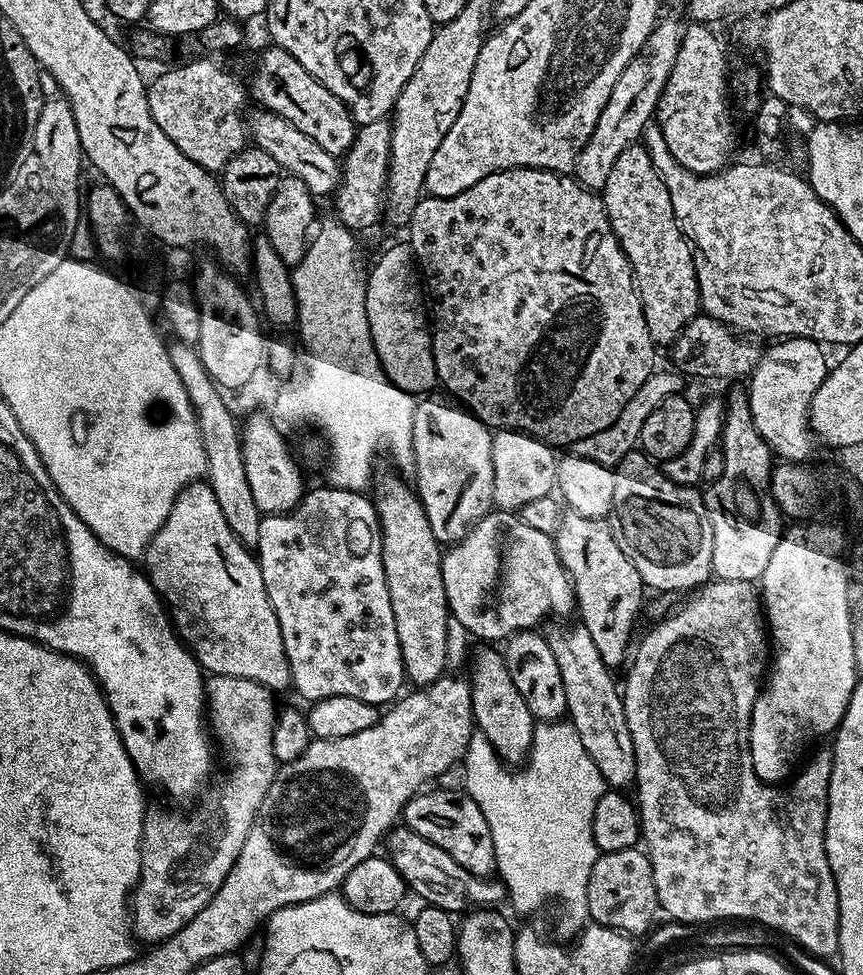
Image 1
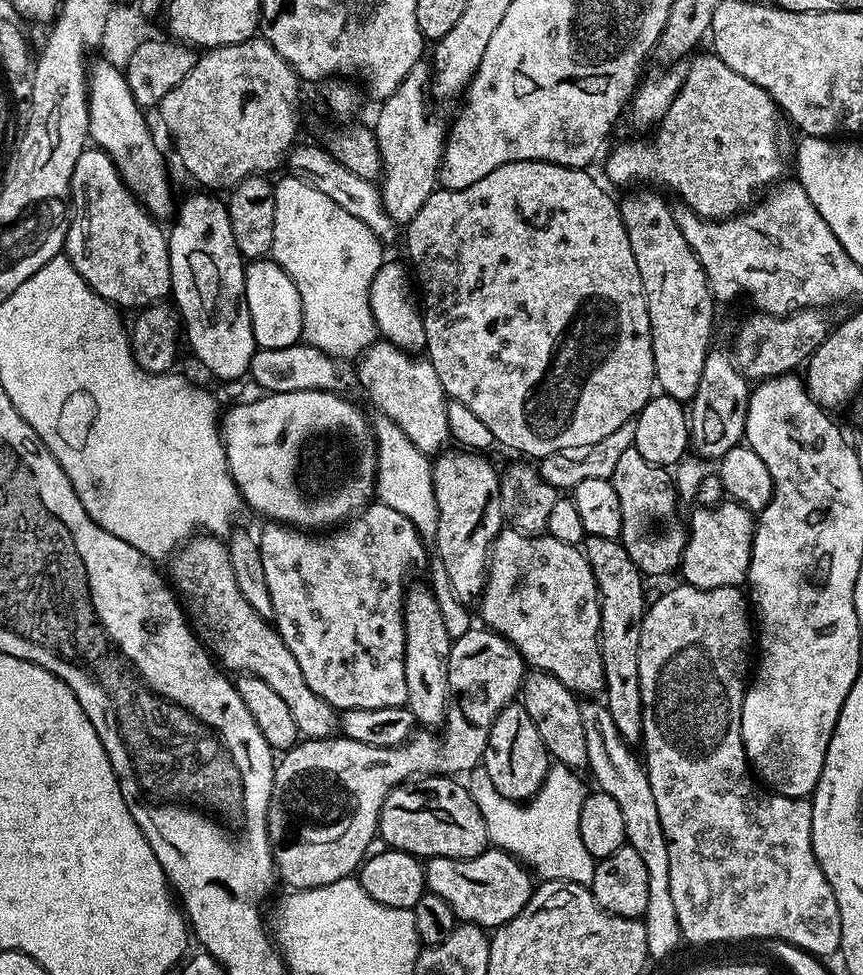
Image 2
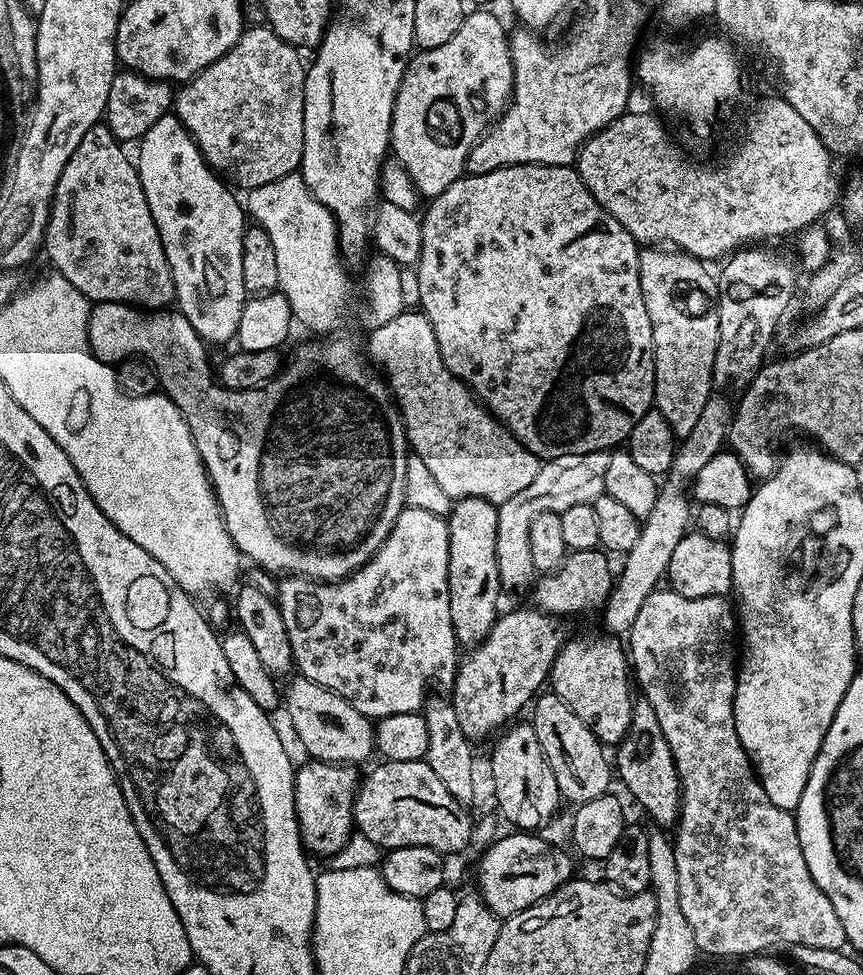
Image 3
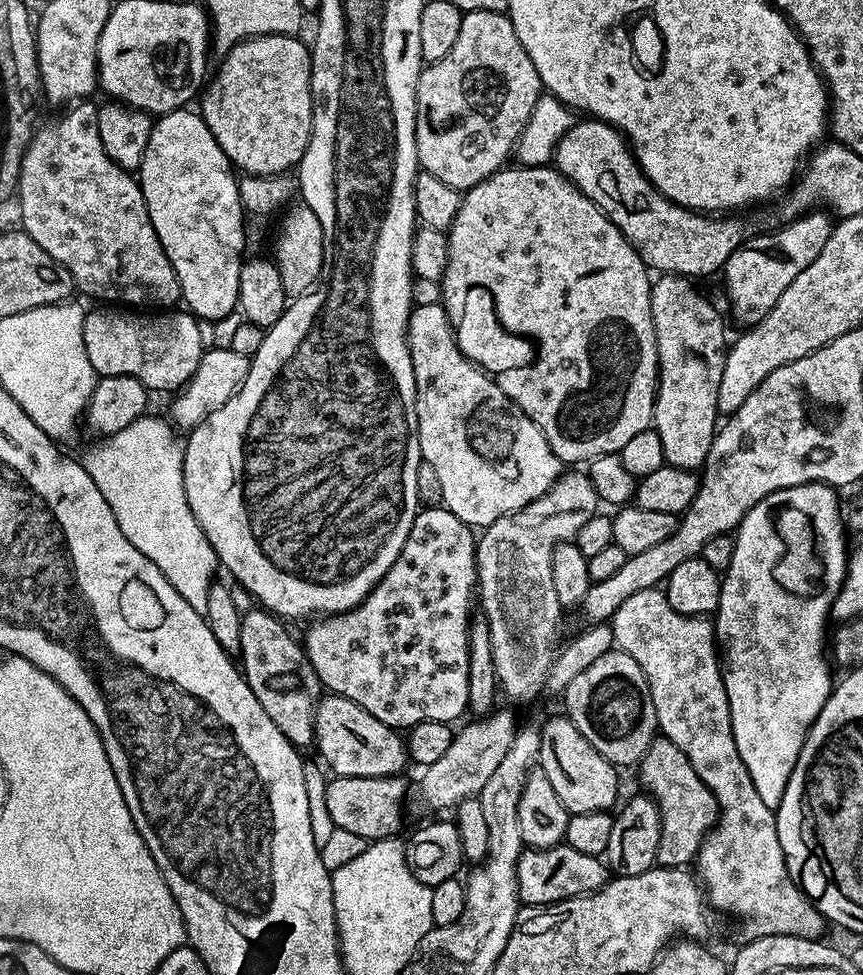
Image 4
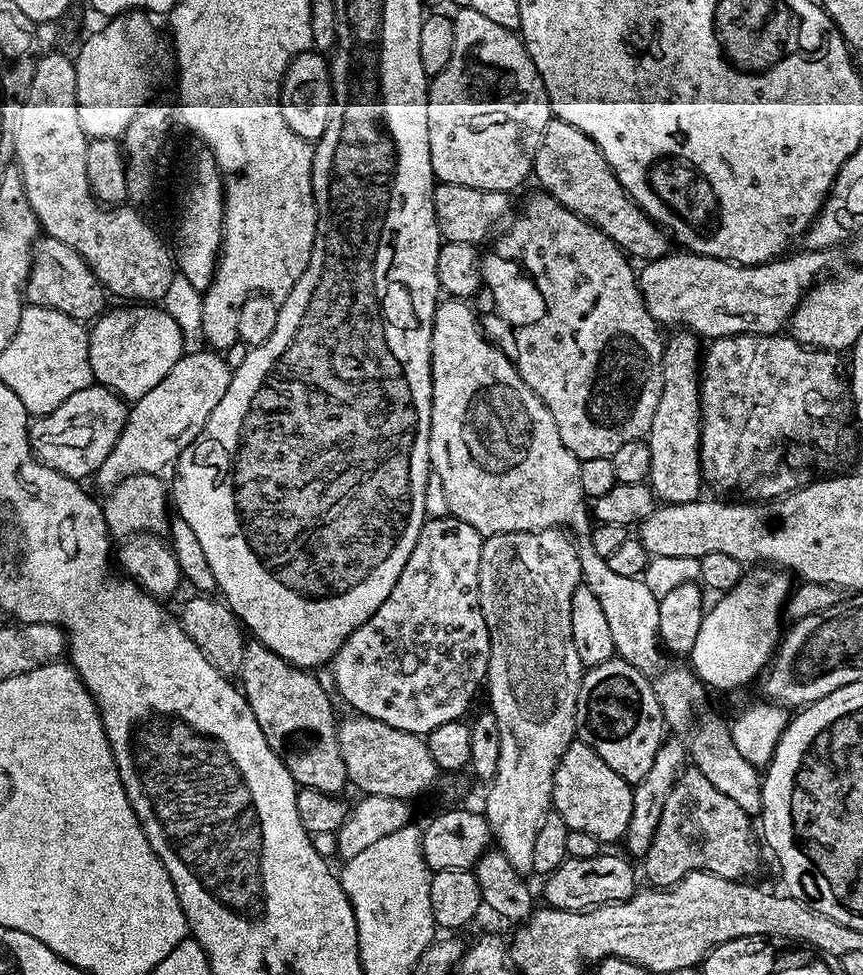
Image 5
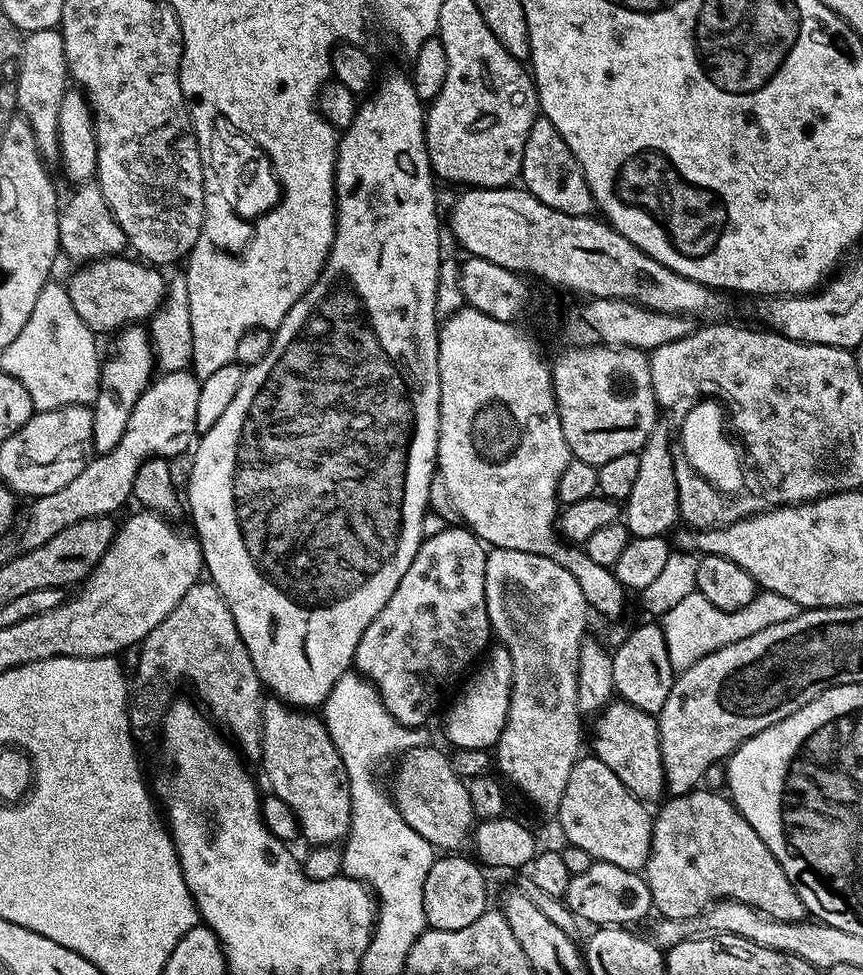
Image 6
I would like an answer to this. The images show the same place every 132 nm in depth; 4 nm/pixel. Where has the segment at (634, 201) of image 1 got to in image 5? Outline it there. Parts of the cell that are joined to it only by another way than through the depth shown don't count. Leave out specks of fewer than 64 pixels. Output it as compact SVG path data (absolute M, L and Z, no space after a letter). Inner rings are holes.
M676 330L671 334L663 345L664 385L660 387L658 410L654 410L654 422L646 437L650 450L647 483L652 485L657 501L685 504L702 496L699 462L702 344L694 332Z

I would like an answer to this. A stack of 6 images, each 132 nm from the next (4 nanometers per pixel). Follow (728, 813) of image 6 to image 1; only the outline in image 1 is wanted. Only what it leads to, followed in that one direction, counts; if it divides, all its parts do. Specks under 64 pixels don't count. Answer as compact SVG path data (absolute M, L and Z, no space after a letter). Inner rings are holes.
M569 511L561 515L554 539L558 558L572 582L574 608L577 613L580 611L579 623L584 625L590 638L594 638L594 646L598 646L604 665L619 669L619 664L629 659L632 631L646 595L638 570L634 570L634 562L618 550L607 519L582 518L582 514Z

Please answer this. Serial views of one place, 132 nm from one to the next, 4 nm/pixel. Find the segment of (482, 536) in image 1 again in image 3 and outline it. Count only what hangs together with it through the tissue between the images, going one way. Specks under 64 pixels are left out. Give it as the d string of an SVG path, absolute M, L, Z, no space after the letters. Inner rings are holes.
M591 548L581 552L569 551L564 565L557 572L541 575L531 589L531 603L542 612L557 618L572 616L575 612L588 612L591 608L603 609L614 587L614 568L608 565L609 557L603 551ZM615 635L576 636L565 639L552 663L551 691L555 692L605 746L615 746L630 730L634 699L634 680L630 675L630 656Z

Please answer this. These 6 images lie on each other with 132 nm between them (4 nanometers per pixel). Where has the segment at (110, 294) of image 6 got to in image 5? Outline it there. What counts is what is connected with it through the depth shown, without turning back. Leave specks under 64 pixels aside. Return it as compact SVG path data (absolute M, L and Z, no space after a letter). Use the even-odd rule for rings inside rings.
M41 235L32 248L32 265L26 285L27 303L34 308L58 310L81 322L92 322L105 311L104 299L104 288L78 250L70 250L70 246L58 242L58 238Z

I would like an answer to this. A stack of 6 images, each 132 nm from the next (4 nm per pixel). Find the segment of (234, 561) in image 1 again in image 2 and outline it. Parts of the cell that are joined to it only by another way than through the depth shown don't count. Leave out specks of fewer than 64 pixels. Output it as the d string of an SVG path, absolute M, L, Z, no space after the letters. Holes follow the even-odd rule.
M207 534L193 535L171 557L171 564L170 583L184 615L200 643L212 653L221 669L262 678L262 682L269 684L286 701L294 722L298 722L301 737L329 739L338 728L337 709L331 708L314 694L314 690L310 690L310 686L306 686L302 669L298 667L294 654L290 654L286 642L282 642L275 627L265 617L259 616L246 598L242 598L242 590L238 590L238 581L234 579L234 569L230 566L227 543Z

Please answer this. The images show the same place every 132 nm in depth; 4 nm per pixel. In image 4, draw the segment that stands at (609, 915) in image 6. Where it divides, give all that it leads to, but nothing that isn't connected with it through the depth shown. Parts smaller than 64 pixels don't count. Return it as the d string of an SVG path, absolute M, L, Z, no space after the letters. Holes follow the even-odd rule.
M566 842L554 845L553 848L534 848L520 853L520 860L516 863L516 877L520 883L520 902L524 906L543 906L557 904L575 896L585 896L587 892L596 892L603 884L608 883L610 873L608 865L599 856L581 854Z

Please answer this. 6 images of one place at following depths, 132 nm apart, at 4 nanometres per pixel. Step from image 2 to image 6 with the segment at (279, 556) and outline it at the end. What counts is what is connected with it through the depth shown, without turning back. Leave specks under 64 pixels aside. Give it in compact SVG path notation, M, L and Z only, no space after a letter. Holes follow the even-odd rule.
M446 526L438 534L424 536L418 546L418 554L414 554L414 562L410 562L410 567L406 569L406 574L402 574L402 582L398 582L398 590L394 590L394 594L390 594L390 602L386 602L386 606L382 606L378 618L374 618L374 622L370 622L370 626L366 626L366 634L362 634L362 638L356 647L356 658L354 661L355 671L359 672L369 684L376 687L376 692L380 695L380 701L384 703L390 715L402 726L406 726L407 728L424 728L425 725L427 725L427 720L439 710L440 703L442 703L444 699L447 701L449 697L453 695L454 689L461 683L465 673L485 655L486 649L489 647L488 640L491 641L493 639L490 618L486 610L487 557L488 552L480 537L467 527Z

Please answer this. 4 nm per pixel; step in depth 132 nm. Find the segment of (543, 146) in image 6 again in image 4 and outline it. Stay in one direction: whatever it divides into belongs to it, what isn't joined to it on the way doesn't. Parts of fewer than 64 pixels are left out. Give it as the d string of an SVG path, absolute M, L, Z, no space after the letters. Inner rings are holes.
M581 120L556 144L556 171L603 210L653 273L685 278L717 275L750 235L743 222L732 214L692 212L670 202L648 181L623 132L605 120Z

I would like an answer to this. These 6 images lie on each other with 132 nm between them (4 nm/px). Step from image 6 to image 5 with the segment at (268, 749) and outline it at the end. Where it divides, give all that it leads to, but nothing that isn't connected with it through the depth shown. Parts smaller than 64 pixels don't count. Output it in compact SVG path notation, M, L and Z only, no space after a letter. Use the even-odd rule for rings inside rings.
M245 643L238 684L250 710L254 710L254 718L258 718L258 726L262 726L262 734L266 734L266 742L282 758L300 788L340 794L349 778L338 746L338 715L332 709L330 692L328 697L327 690L312 676L311 671L296 668L265 644Z

